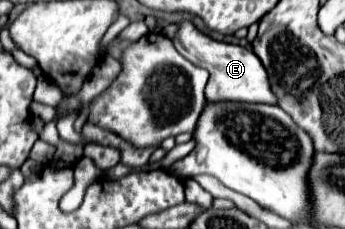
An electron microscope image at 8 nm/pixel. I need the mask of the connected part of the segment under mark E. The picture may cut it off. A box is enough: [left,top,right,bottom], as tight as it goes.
[171,21,277,103]

